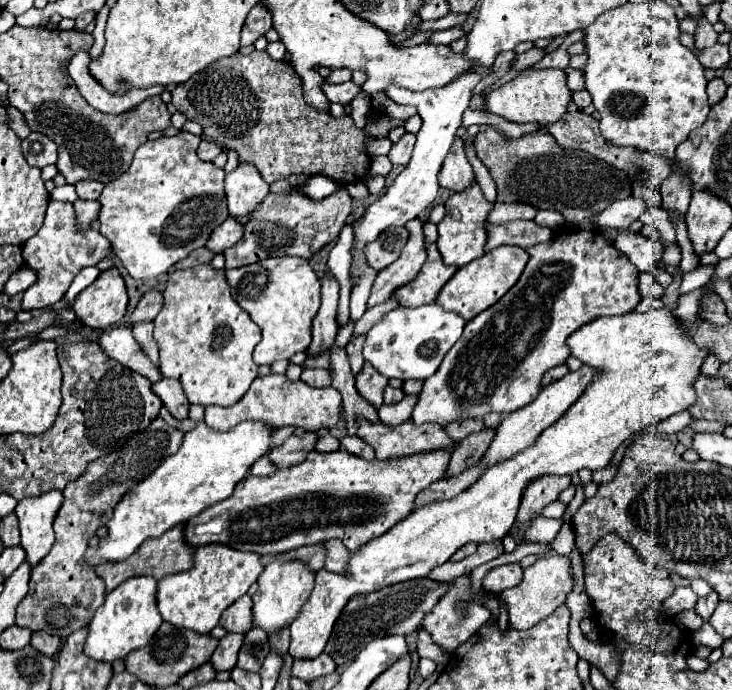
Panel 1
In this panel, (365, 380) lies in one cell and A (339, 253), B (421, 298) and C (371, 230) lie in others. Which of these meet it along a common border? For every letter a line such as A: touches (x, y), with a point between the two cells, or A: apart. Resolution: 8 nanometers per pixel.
A: apart
B: apart
C: apart

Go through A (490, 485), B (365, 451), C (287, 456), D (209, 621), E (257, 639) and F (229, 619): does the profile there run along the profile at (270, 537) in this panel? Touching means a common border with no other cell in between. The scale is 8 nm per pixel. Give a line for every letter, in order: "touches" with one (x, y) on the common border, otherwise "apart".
A: touches (383, 533)
B: touches (356, 455)
C: touches (299, 463)
D: touches (231, 547)
E: apart
F: apart

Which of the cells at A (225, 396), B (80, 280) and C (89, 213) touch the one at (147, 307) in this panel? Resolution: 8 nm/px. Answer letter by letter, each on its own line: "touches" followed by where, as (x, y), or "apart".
A: touches (162, 305)
B: apart
C: apart

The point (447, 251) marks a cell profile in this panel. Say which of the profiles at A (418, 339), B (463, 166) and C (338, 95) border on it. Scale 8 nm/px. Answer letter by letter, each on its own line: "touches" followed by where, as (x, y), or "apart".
A: apart
B: touches (465, 189)
C: apart

